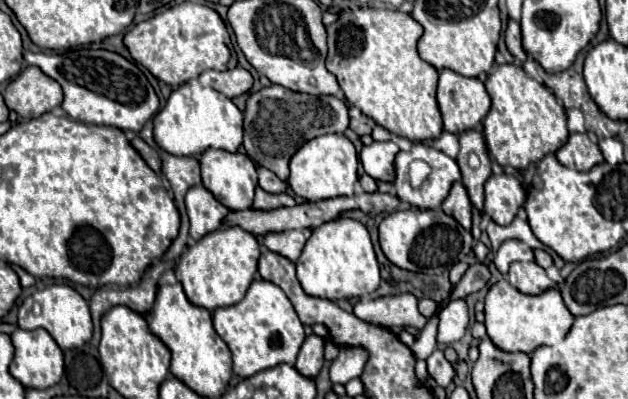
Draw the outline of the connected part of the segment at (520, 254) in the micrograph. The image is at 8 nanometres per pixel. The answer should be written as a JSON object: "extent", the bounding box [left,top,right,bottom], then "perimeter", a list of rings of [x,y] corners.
{"extent":[494,240,534,274],"perimeter":[[[508,240],[500,246],[500,250],[494,256],[494,264],[496,268],[506,274],[508,266],[516,260],[524,260],[524,262],[532,262],[534,260],[534,252],[532,248],[528,248],[526,244],[522,244],[520,240]]]}

